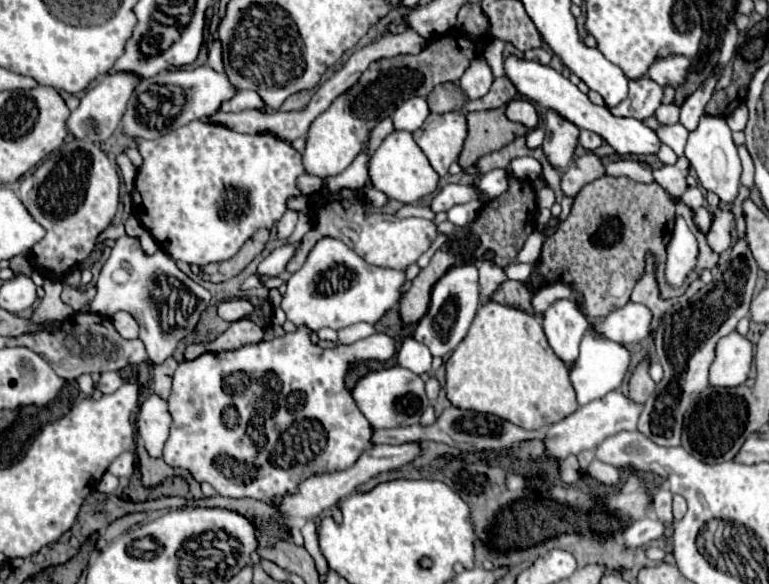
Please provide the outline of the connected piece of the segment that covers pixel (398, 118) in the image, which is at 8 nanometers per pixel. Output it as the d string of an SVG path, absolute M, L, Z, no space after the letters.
M410 98L394 114L394 118L392 118L394 130L416 132L424 124L428 114L430 114L430 108L428 108L428 102L424 98Z

